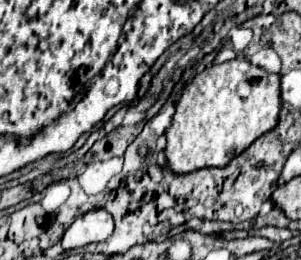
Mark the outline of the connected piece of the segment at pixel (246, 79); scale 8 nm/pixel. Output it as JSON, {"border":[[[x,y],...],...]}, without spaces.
{"border":[[[248,59],[210,65],[182,89],[176,103],[176,113],[166,129],[164,155],[168,169],[190,173],[202,167],[228,165],[260,135],[276,127],[280,103],[280,75],[268,73]]]}

